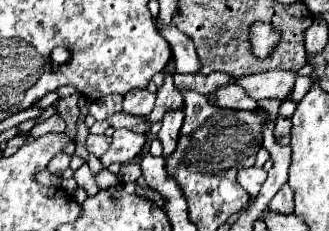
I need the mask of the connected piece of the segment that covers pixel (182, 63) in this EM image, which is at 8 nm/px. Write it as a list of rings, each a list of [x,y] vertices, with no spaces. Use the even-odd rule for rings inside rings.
[[[174,24],[164,26],[160,30],[160,34],[172,46],[176,72],[180,72],[180,74],[198,74],[200,72],[200,58],[196,54],[196,48],[194,48],[192,40],[186,34],[182,34]]]

